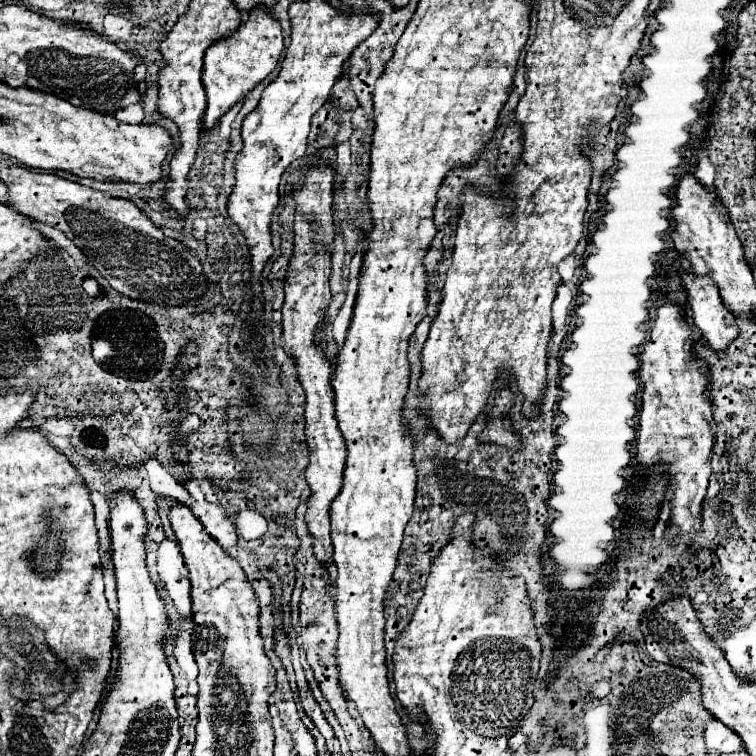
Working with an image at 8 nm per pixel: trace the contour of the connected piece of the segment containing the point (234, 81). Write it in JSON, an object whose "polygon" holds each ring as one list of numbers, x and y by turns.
{"polygon":[[261,7,249,13,247,23,243,23,227,41,211,45,211,51,205,53,203,67,203,85,207,91,207,115,203,119,203,131,211,131,219,119,231,111,239,101,243,101,275,67,283,51,283,37,279,23,271,13]]}

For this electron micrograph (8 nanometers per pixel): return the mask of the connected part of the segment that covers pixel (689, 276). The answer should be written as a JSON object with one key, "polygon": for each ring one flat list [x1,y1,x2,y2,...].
{"polygon":[[683,273,681,279,687,289,693,321,701,329,703,339,713,351,725,351,737,339,739,327,735,323,735,315,721,303,715,281,693,273]]}

